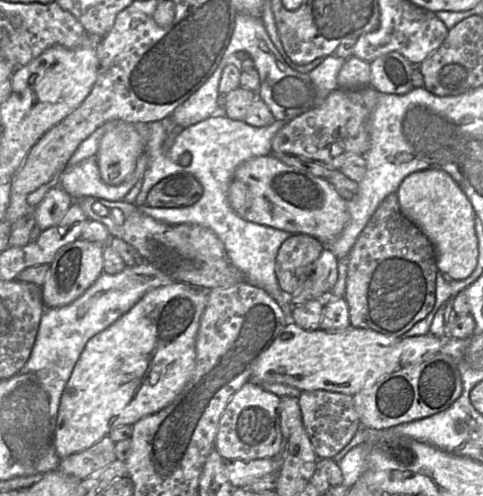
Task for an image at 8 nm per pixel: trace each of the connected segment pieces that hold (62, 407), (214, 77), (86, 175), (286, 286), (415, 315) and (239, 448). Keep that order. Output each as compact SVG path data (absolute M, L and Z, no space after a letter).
M175 282L171 285L162 286L147 292L127 313L105 330L96 334L86 343L72 374L64 388L58 409L55 431L55 449L60 460L72 454L84 451L117 427L124 425L134 425L138 420L151 414L155 414L169 406L176 397L182 392L189 382L196 362L196 337L200 325L201 316L205 310L208 300L208 291L189 284Z
M217 69L197 91L168 116L171 120L187 128L221 111L218 91L220 70Z
M144 153L139 157L134 171L119 185L109 185L100 175L97 155L90 156L77 165L68 166L63 172L59 186L62 187L74 201L91 196L108 201L124 199L133 186L144 178L148 167L148 156Z
M303 234L292 235L282 243L276 256L275 274L286 295L294 294L312 275L325 247L316 238Z
M397 193L389 194L348 254L344 299L349 309L350 326L402 337L432 310L437 271L433 244L402 214Z
M248 381L228 402L223 411L215 440L215 449L223 459L245 461L277 458L283 449L280 428L280 398L262 388L257 382Z

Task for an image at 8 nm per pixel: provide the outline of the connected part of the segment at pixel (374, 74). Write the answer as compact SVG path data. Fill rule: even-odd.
M398 52L384 54L370 62L370 86L378 92L403 95L412 90L414 67Z

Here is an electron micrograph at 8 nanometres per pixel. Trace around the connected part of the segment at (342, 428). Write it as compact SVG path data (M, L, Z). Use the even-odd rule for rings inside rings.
M326 390L301 391L298 398L302 422L318 458L333 458L360 429L353 396Z

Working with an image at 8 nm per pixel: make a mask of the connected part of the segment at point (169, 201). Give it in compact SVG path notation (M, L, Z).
M189 173L170 175L149 191L146 204L151 207L180 208L197 202L203 193L199 181Z

